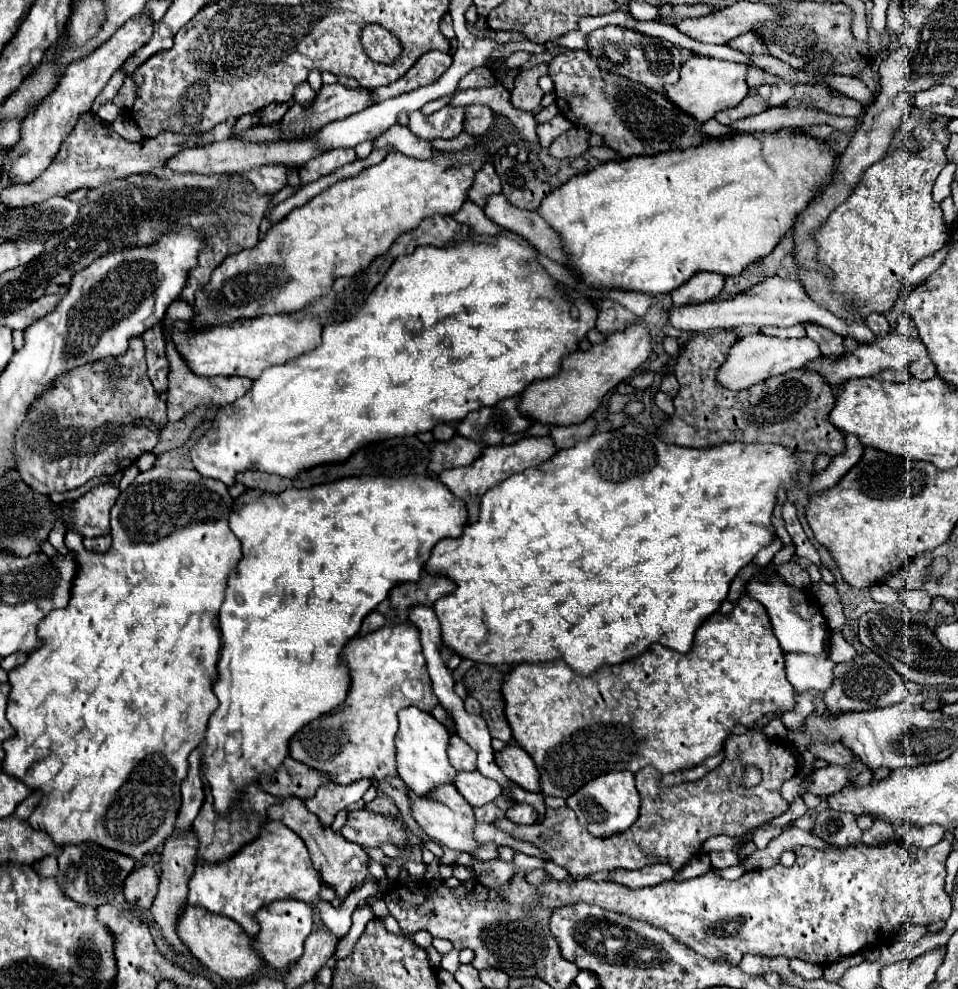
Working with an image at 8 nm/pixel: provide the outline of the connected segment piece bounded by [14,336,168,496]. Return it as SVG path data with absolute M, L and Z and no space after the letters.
M132 338L130 340L130 348L124 356L118 356L118 358L108 358L108 360L100 360L100 362L94 362L94 364L86 364L86 366L78 366L74 370L70 370L68 374L64 374L62 378L56 380L54 388L48 390L46 394L42 394L42 398L30 408L28 412L28 418L26 422L18 428L20 434L16 434L16 456L18 456L18 474L20 478L36 492L48 496L52 490L56 492L68 492L68 490L74 490L74 488L80 488L82 484L86 484L88 480L96 478L96 476L102 476L102 474L114 474L114 472L120 472L120 470L126 470L130 464L134 464L144 452L150 452L156 444L158 444L158 432L150 432L148 428L144 426L132 426L132 420L134 418L150 418L152 422L164 426L168 422L166 418L166 400L162 400L160 396L156 396L156 390L146 374L146 360L144 360L144 344L142 344L142 338Z

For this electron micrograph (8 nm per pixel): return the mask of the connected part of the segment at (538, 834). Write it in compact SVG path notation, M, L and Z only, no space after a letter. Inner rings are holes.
M750 728L748 732L732 734L726 740L722 764L700 780L662 788L662 774L652 766L644 766L636 774L636 786L642 798L640 818L624 834L614 834L612 838L594 838L588 834L588 830L584 830L584 826L580 826L576 814L572 814L568 806L548 810L544 822L530 826L514 824L508 818L494 824L516 838L536 844L550 856L554 864L564 866L574 878L614 868L636 870L658 862L670 864L678 870L700 850L708 838L718 834L740 836L758 824L784 814L790 804L784 802L780 788L794 774L798 774L798 758L794 752L780 740L768 738L762 728ZM748 766L756 766L762 772L762 782L758 786L746 788L742 784L744 770Z

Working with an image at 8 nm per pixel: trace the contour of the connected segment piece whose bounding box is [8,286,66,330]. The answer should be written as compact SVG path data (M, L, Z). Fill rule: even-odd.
M62 286L60 294L56 294L56 296L42 296L42 298L38 298L32 304L14 310L14 312L8 315L8 326L14 328L14 330L24 330L34 320L38 320L38 318L46 316L48 312L52 312L56 308L56 304L60 302L60 298L62 298L64 292L66 292L66 286Z

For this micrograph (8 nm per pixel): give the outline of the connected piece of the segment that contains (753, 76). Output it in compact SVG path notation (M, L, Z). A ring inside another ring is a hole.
M752 66L752 68L748 70L748 78L746 78L746 82L748 82L750 88L758 88L758 86L762 86L762 84L776 84L778 80L780 80L778 76L770 74L770 72L766 72L766 70L758 68L758 66Z

